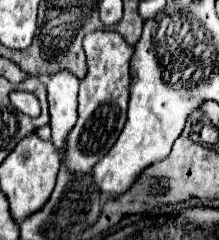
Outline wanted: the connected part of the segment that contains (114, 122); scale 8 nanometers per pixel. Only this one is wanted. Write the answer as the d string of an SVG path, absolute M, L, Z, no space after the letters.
M92 32L84 38L84 52L88 58L88 74L80 82L78 94L78 122L68 134L66 164L76 172L90 172L94 164L114 146L126 122L128 86L130 86L130 58L134 48L124 42L118 32Z

